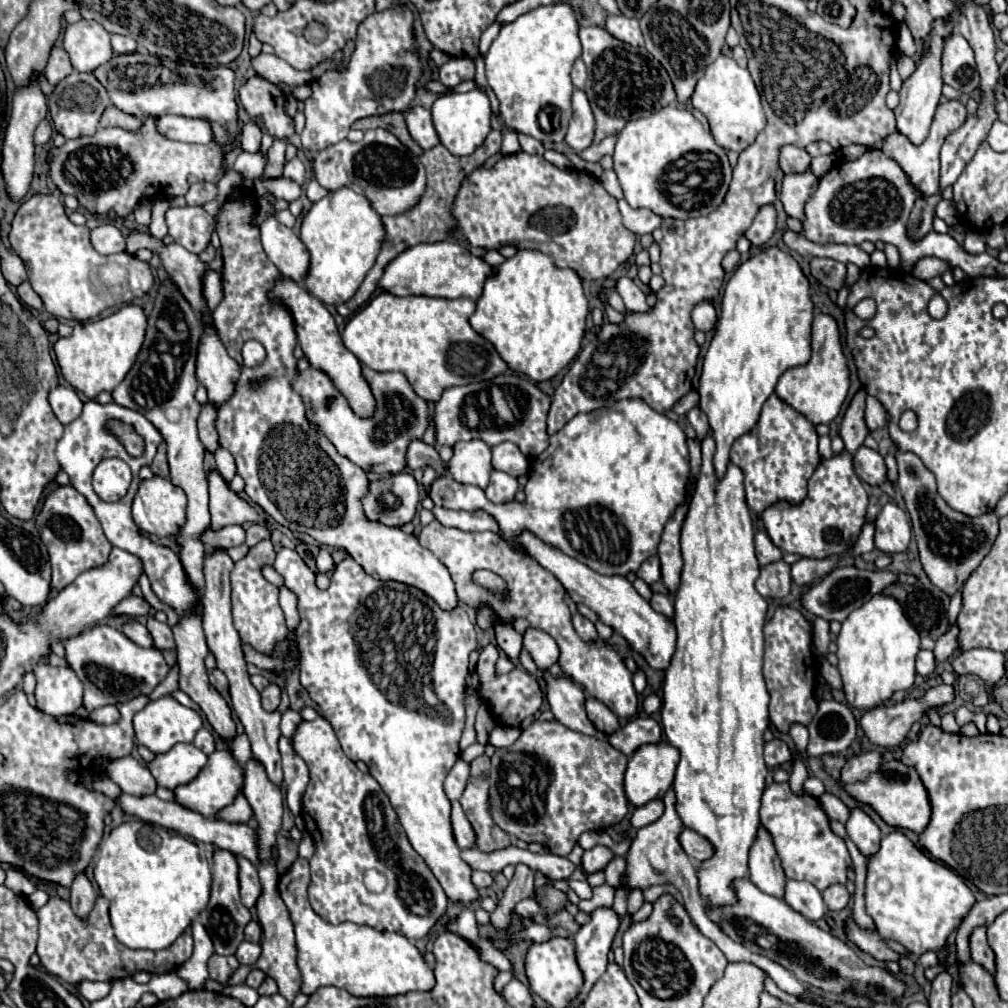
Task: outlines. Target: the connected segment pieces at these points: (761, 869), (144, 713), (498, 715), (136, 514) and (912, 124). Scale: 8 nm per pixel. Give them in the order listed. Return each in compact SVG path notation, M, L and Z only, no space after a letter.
M764 826L758 828L756 840L750 848L750 880L766 894L776 898L784 896L784 870L780 866L780 858L776 856L776 848L772 844L772 836L764 832Z
M164 696L164 698L158 698L158 700L150 700L134 716L134 730L136 730L138 744L146 746L154 754L164 754L164 752L168 752L178 742L192 742L194 740L194 734L202 728L202 724L204 722L202 722L202 716L198 712L194 712L192 708L182 706L172 696Z
M484 646L480 652L480 660L476 666L476 672L480 676L480 694L492 708L492 716L498 724L506 724L512 728L520 728L522 720L528 716L534 716L544 700L544 694L538 686L538 682L532 676L526 676L524 672L510 672L504 676L496 676L494 664L498 660L498 648L496 646Z
M168 478L142 480L132 502L132 518L148 534L176 536L186 522L186 494Z
M952 14L950 22L942 22L936 20L932 26L932 34L930 34L930 50L928 54L922 54L920 64L916 68L916 72L902 84L900 90L900 104L896 106L894 114L896 114L896 128L902 136L906 136L912 144L922 144L924 138L928 136L928 128L932 124L934 118L934 110L940 102L942 96L942 74L940 74L940 56L942 56L942 46L944 46L944 38L952 32L956 22L956 14Z

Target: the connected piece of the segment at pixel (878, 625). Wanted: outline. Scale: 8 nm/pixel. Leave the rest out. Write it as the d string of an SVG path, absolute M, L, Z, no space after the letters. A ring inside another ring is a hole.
M884 594L872 596L842 622L836 644L838 670L850 706L864 710L880 706L896 690L908 690L914 684L914 658L920 650L920 636L904 616L904 610L896 598Z

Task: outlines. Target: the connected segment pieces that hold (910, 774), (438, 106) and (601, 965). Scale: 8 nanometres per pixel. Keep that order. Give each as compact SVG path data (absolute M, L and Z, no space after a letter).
M900 760L882 762L880 768L876 772L872 772L872 776L868 776L868 780L864 780L860 784L846 786L846 792L856 802L872 806L872 810L876 810L878 816L894 828L904 828L904 830L912 830L912 832L920 834L930 822L928 792L922 786L922 780L918 778L916 770L912 766L906 766Z
M470 90L464 94L438 96L434 106L432 106L432 120L434 120L434 128L440 136L440 142L452 154L458 154L458 156L460 154L472 154L484 142L484 138L492 130L490 118L492 118L492 110L490 110L488 96L480 90Z
M596 908L596 912L592 912L592 920L584 924L574 936L576 960L584 972L584 988L572 1002L572 1006L580 1006L594 982L606 972L608 950L618 932L618 926L620 922L612 908Z

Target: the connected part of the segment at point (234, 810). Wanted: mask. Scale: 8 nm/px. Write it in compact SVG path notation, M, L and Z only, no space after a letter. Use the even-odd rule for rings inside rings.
M240 794L234 804L230 804L228 808L220 810L216 814L216 818L222 818L222 820L228 820L228 822L246 822L248 818L252 818L252 808L248 804L248 800Z

